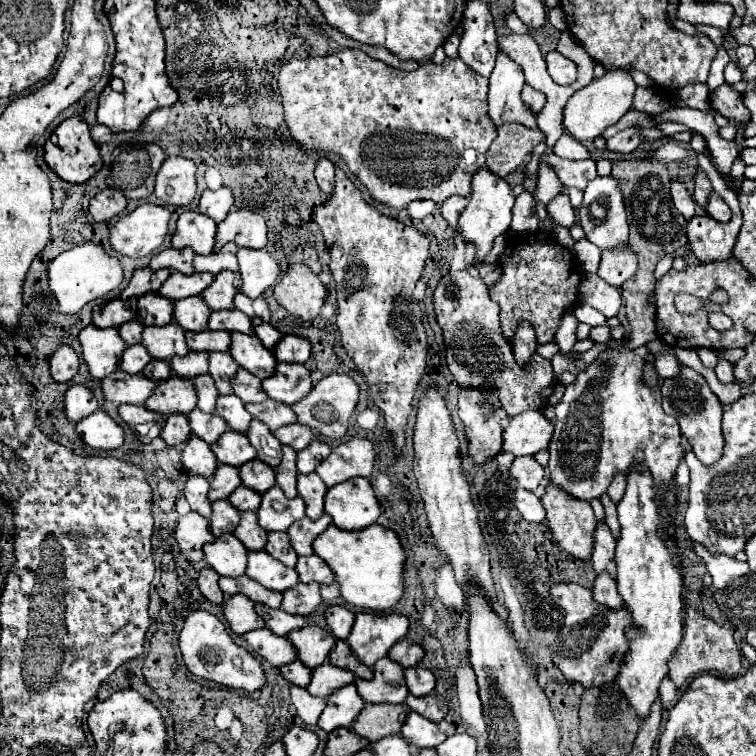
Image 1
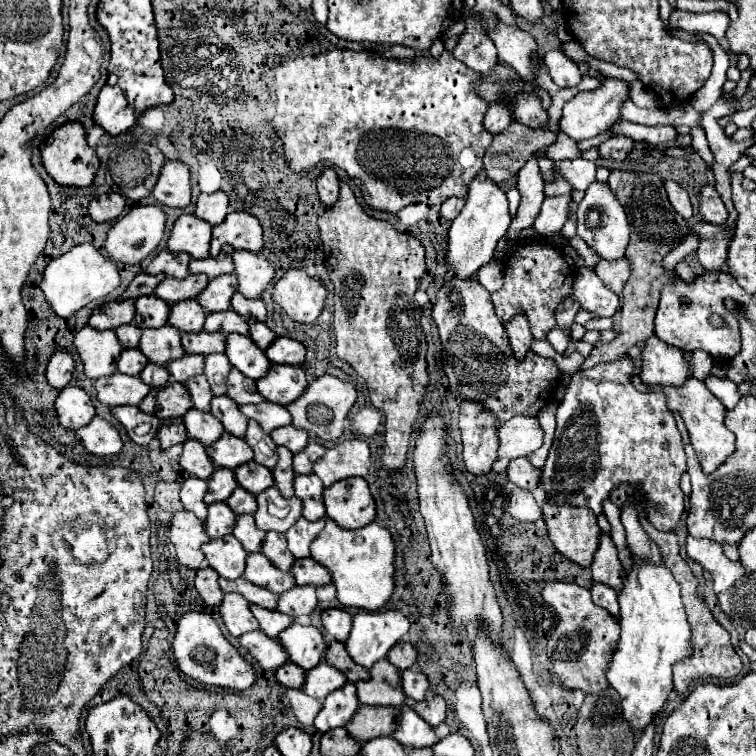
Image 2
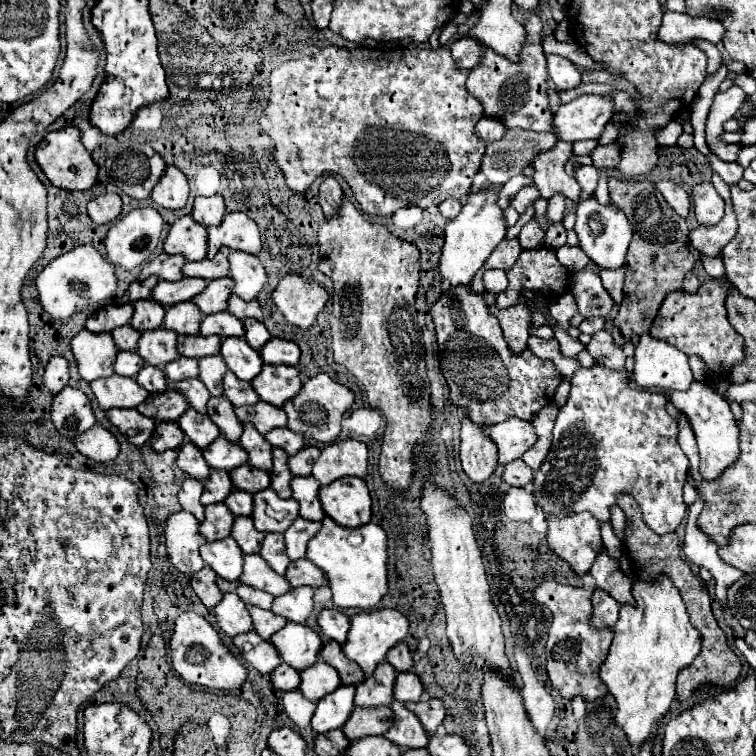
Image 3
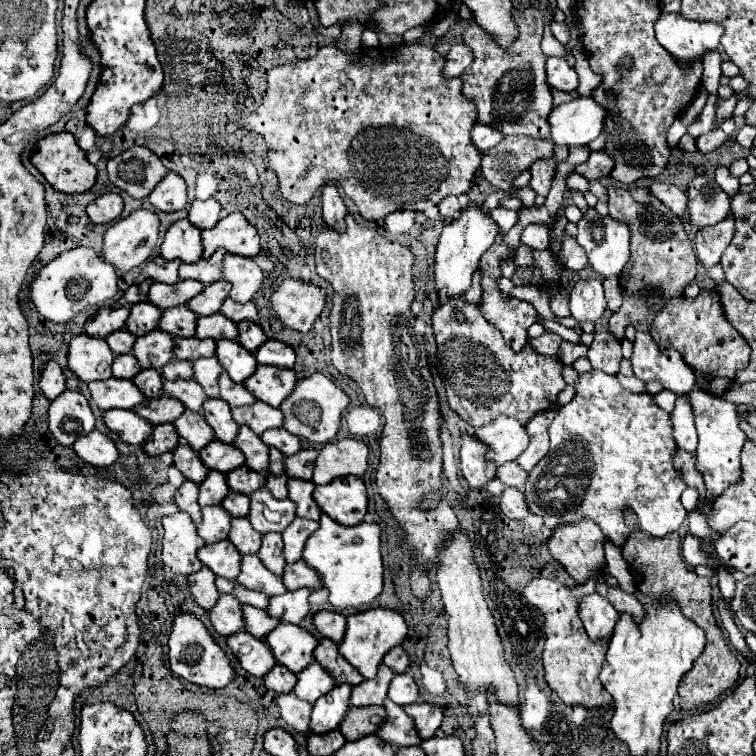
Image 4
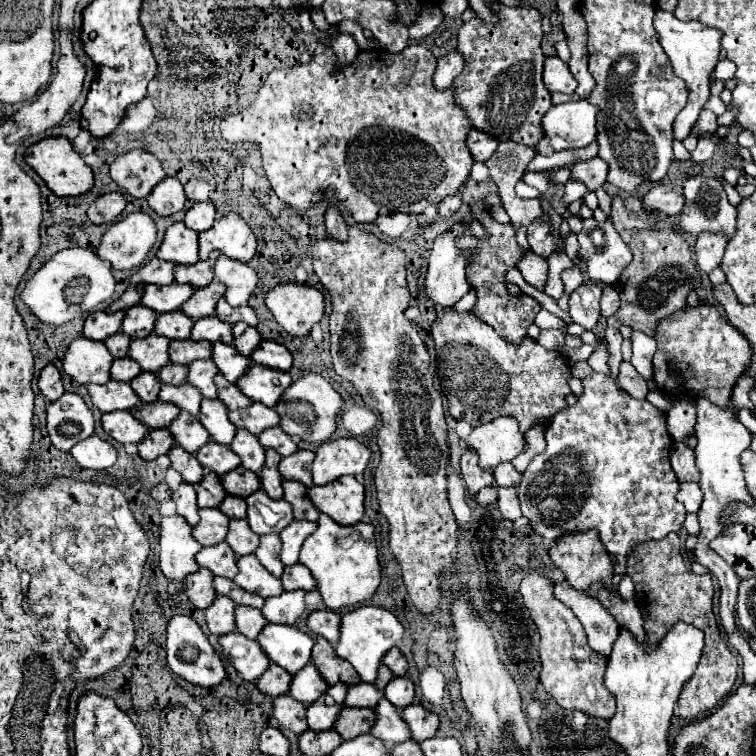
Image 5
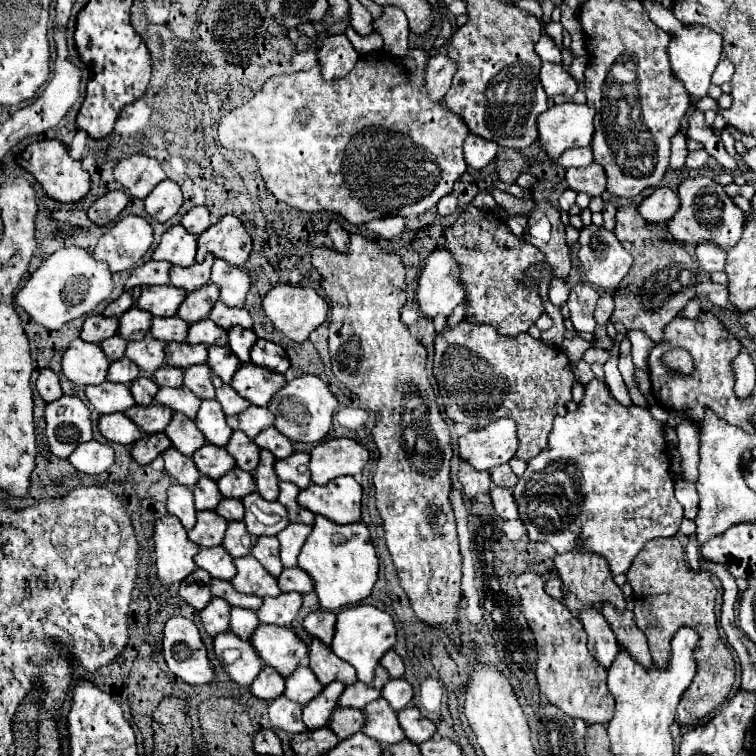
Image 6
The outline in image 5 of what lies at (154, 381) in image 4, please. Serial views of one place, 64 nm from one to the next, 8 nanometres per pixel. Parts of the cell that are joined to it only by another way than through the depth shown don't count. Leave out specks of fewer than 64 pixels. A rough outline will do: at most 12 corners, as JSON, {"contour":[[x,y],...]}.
{"contour":[[140,372],[130,386],[142,402],[158,400],[160,382]]}

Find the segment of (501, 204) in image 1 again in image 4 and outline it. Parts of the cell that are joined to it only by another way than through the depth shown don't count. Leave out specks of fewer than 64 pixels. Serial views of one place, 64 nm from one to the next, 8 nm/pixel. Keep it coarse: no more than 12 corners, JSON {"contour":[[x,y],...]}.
{"contour":[[480,204],[446,224],[436,290],[464,294],[498,224]]}

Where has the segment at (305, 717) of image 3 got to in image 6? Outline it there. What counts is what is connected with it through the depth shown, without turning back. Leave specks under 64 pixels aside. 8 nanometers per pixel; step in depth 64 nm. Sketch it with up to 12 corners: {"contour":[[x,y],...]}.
{"contour":[[286,696],[272,700],[268,716],[290,734],[306,730],[302,704]]}

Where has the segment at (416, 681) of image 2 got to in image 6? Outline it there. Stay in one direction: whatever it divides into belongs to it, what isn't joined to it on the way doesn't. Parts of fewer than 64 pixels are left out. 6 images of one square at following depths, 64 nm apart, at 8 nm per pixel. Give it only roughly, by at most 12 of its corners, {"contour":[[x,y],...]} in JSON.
{"contour":[[404,678],[388,680],[382,698],[398,712],[406,708],[414,692]]}

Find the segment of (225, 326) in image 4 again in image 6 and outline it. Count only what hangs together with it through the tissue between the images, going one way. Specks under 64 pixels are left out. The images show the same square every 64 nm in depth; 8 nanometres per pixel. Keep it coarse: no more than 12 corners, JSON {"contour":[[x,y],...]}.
{"contour":[[200,320],[188,330],[188,344],[228,346],[228,330]]}

